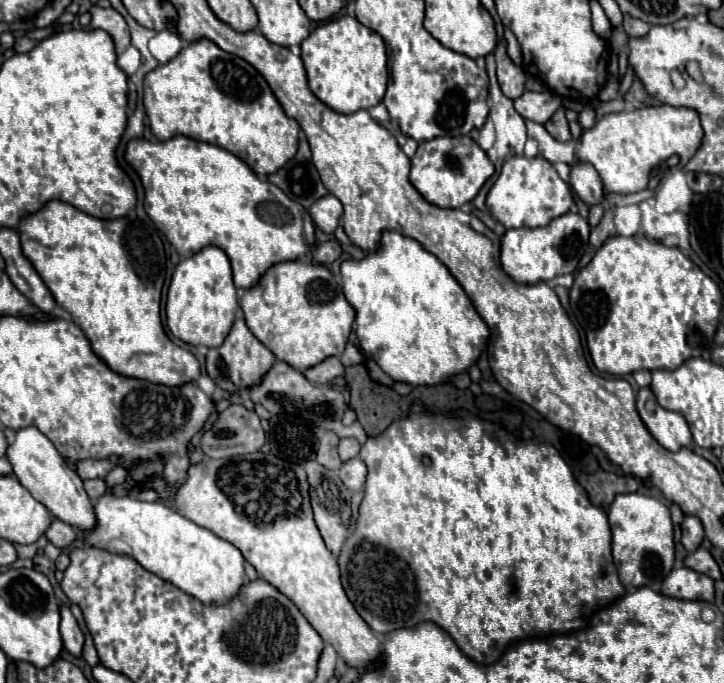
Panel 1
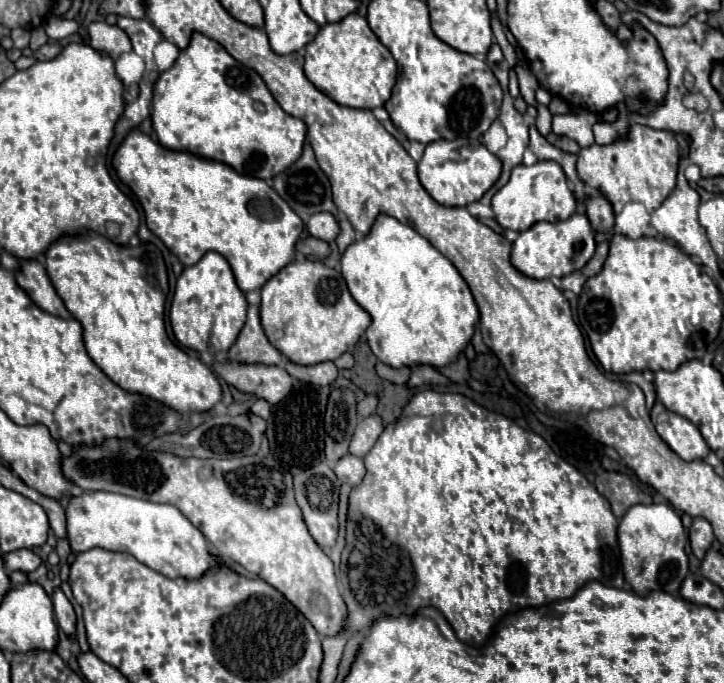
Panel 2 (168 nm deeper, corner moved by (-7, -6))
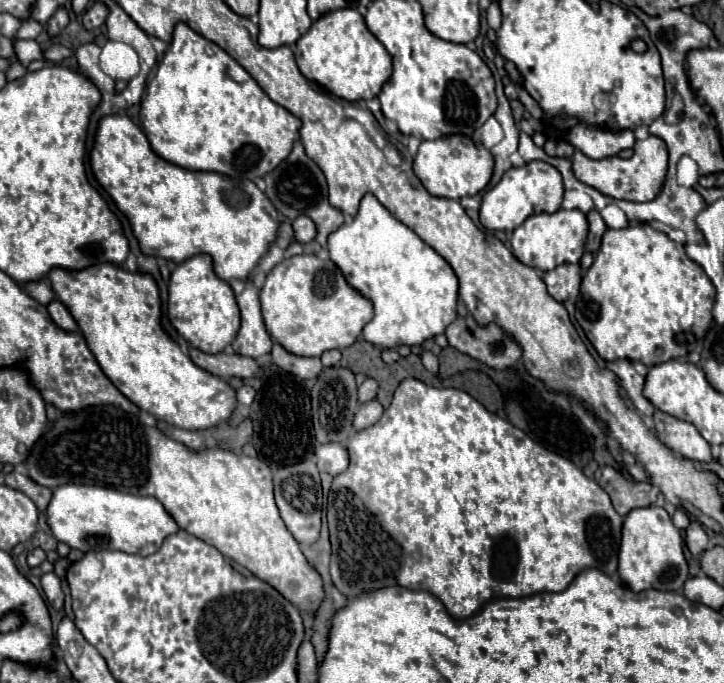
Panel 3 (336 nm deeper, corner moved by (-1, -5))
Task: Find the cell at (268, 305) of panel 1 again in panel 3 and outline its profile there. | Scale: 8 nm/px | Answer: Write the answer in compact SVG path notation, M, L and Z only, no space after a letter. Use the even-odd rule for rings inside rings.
M295 255L275 265L261 289L261 309L271 337L289 353L301 357L319 357L323 351L353 345L361 329L373 319L373 303L345 281L341 269L331 259L321 261L315 255Z

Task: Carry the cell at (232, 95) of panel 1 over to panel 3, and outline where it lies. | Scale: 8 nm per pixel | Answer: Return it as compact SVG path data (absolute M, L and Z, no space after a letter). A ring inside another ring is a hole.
M185 23L175 25L169 49L157 63L157 73L147 81L147 93L141 101L139 117L151 149L161 159L185 169L215 171L239 179L255 179L273 171L291 153L301 127L301 121L285 107L271 101L257 81L231 55Z

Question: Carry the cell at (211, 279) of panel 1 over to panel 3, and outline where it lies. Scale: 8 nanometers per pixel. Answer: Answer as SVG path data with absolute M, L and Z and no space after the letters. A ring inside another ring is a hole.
M197 255L183 261L169 281L169 305L167 313L171 325L197 349L205 353L221 353L233 343L239 329L239 309L231 287L213 273L211 257Z

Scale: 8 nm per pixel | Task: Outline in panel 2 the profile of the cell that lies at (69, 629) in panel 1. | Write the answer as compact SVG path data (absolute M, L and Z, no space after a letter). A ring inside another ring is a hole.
M55 590L53 594L53 606L55 606L55 620L59 624L59 628L67 634L67 636L75 636L75 612L71 602L65 598L65 594L61 590Z

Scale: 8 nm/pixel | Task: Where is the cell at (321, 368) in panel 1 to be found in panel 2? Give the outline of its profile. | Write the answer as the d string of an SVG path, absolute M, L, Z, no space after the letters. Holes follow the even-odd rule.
M321 362L317 366L299 366L299 364L287 364L285 370L301 380L301 382L307 382L307 384L315 384L315 386L329 386L337 380L339 376L339 370L333 362Z

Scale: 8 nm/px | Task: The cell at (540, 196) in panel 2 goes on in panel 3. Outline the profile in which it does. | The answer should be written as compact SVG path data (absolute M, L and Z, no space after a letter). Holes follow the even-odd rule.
M531 161L523 167L517 169L509 169L501 181L485 191L483 201L481 201L481 225L485 229L501 229L501 231L513 231L515 227L519 227L529 215L535 213L555 213L561 207L563 201L563 181L561 181L561 173L551 167L545 161Z

